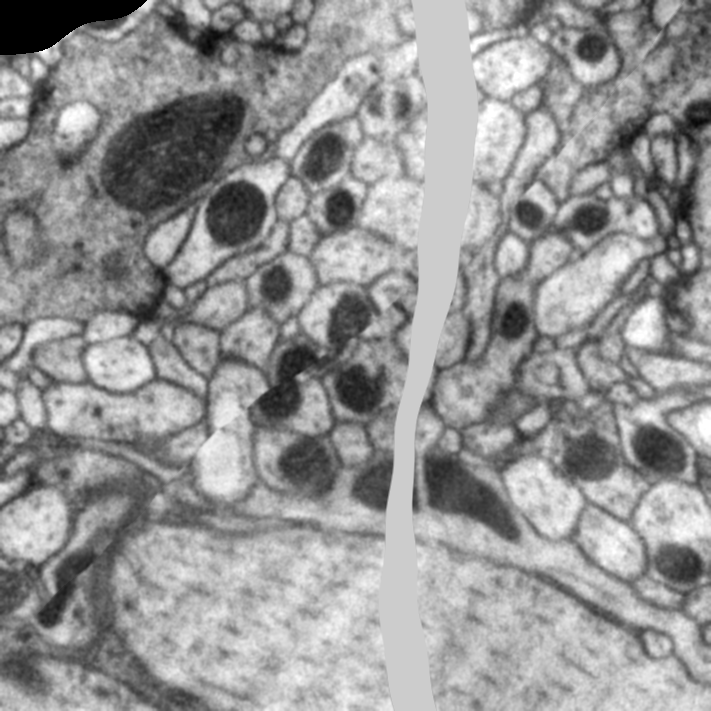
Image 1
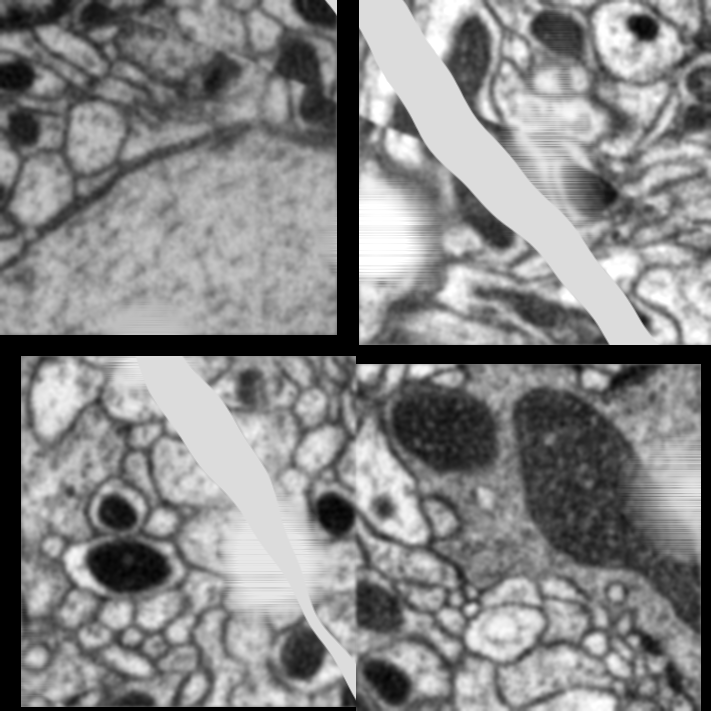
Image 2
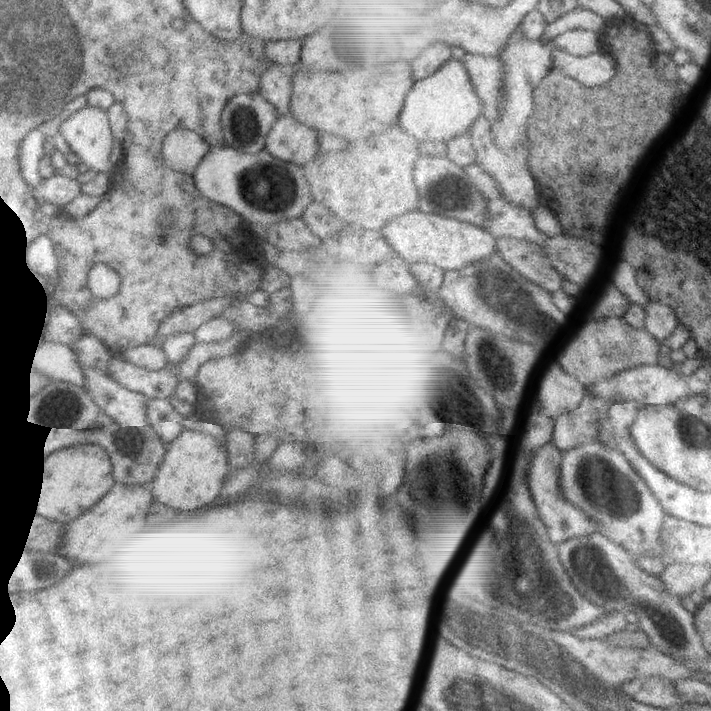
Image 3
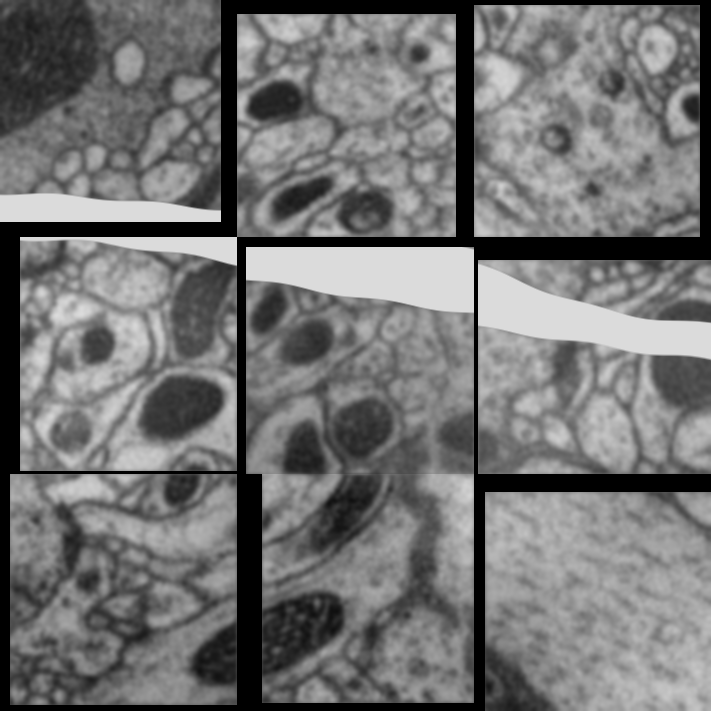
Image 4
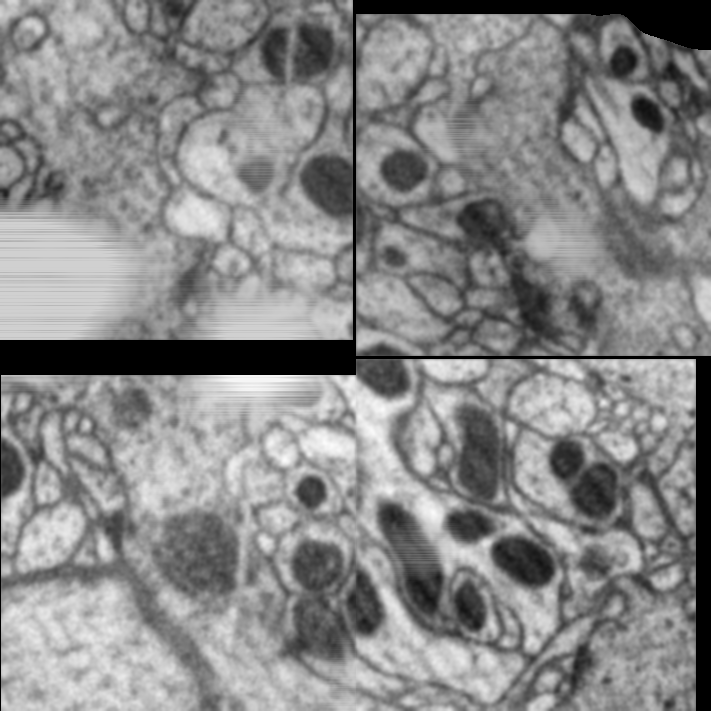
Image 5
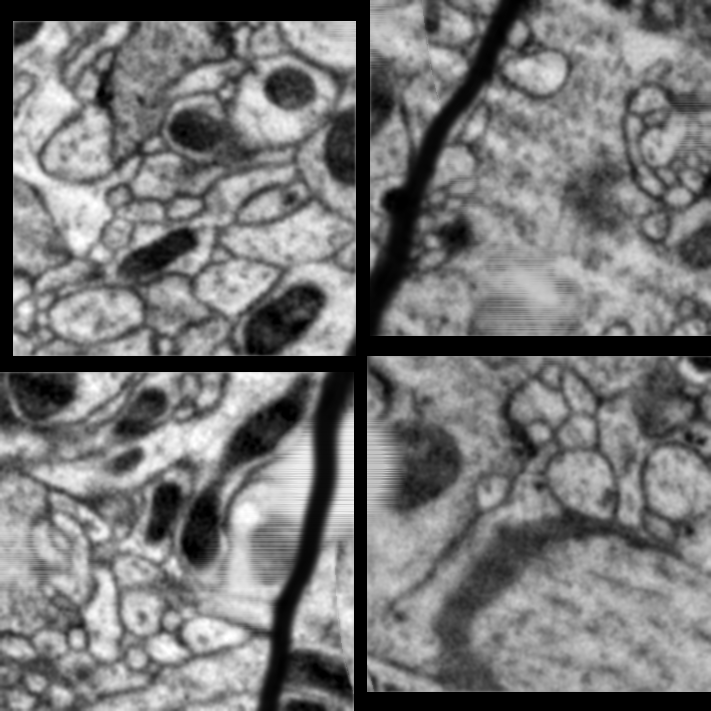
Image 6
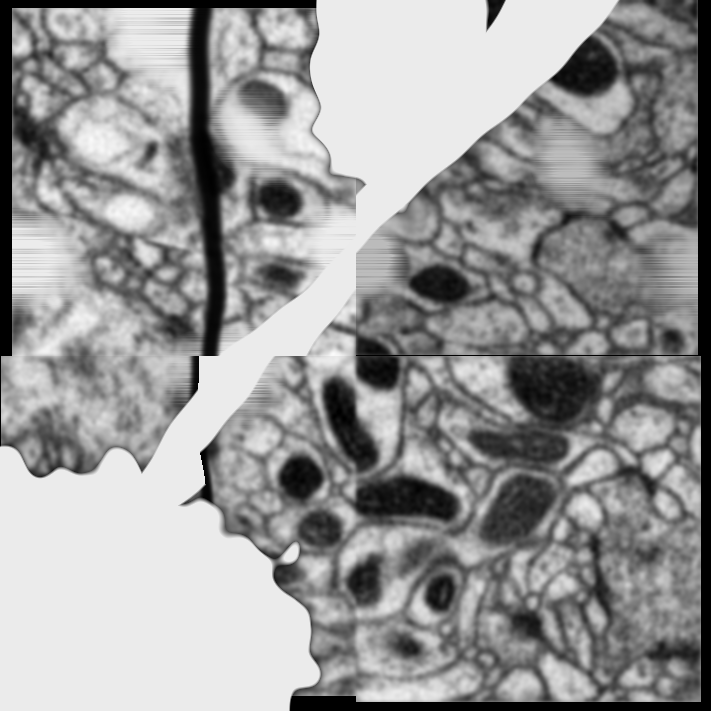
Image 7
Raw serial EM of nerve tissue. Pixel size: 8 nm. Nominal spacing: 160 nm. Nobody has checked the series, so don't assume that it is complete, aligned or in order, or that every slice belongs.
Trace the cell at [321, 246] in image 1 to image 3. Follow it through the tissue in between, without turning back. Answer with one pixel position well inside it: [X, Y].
[418, 237]

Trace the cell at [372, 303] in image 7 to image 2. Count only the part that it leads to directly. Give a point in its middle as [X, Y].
[569, 622]

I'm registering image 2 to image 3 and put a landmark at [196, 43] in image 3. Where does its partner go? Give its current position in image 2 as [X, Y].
[61, 435]

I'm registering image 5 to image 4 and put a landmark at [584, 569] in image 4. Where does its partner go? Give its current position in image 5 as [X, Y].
[83, 670]

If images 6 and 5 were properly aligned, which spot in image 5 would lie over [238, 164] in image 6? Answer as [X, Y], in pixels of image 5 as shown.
[460, 248]

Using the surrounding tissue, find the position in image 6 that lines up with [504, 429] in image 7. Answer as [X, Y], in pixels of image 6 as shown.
[104, 418]

